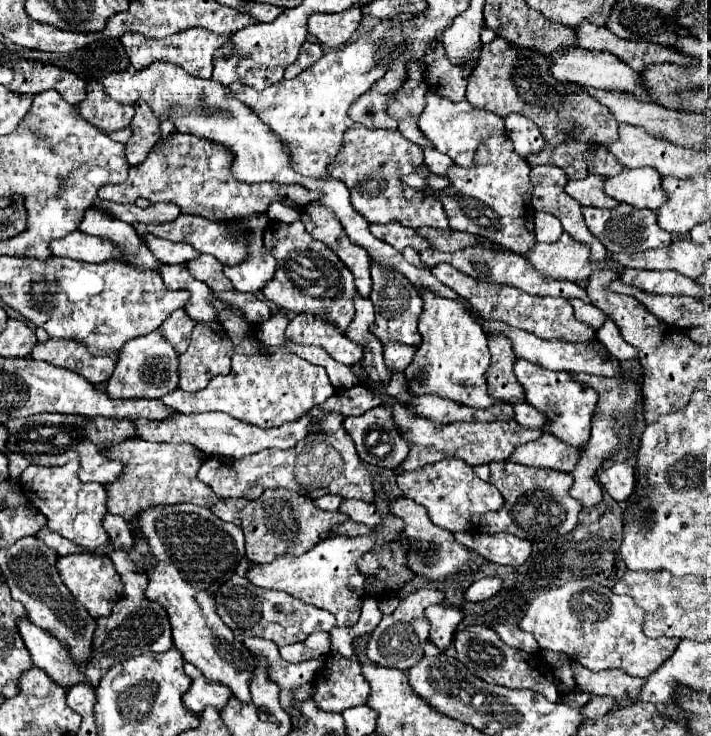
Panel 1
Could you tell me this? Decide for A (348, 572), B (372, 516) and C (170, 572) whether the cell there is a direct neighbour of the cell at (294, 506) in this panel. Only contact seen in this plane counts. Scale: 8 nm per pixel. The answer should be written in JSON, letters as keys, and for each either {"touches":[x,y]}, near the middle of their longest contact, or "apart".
{"A":{"touches":[292,554]},"B":{"touches":[344,513]},"C":{"touches":[233,524]}}

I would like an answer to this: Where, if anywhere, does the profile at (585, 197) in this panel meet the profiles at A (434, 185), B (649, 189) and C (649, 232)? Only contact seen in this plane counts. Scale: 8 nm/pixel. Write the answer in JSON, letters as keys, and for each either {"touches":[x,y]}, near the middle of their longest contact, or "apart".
{"A":"apart","B":{"touches":[608,194]},"C":{"touches":[601,207]}}

